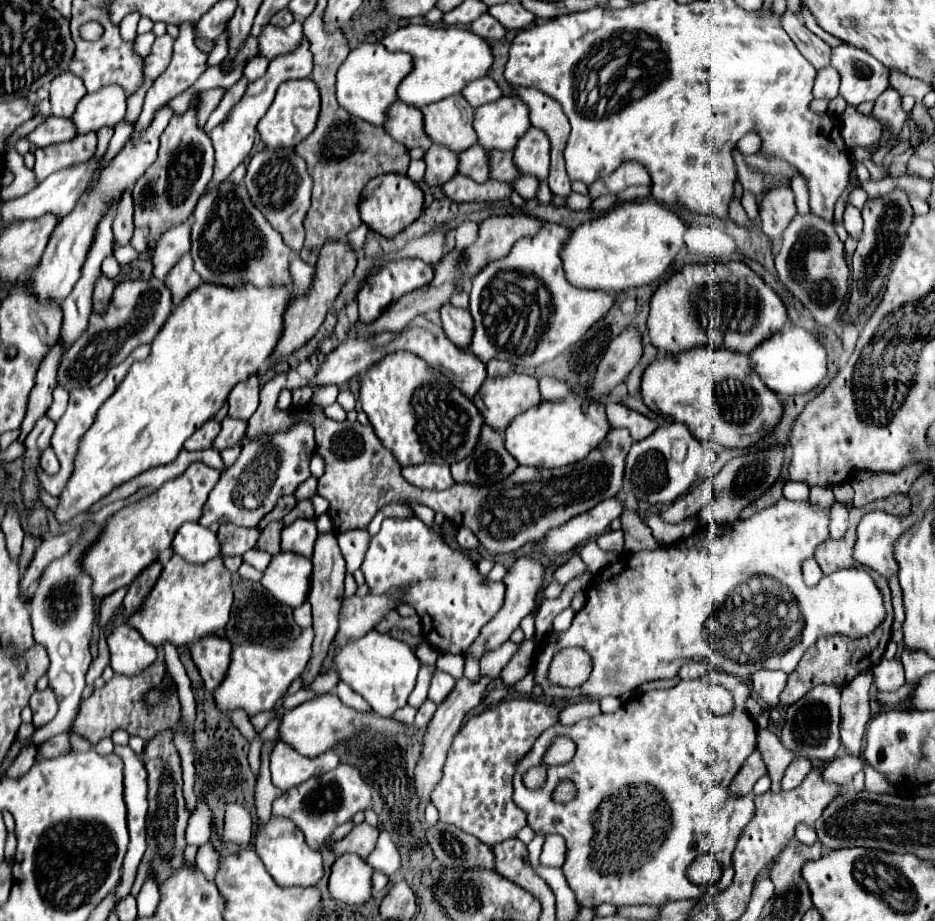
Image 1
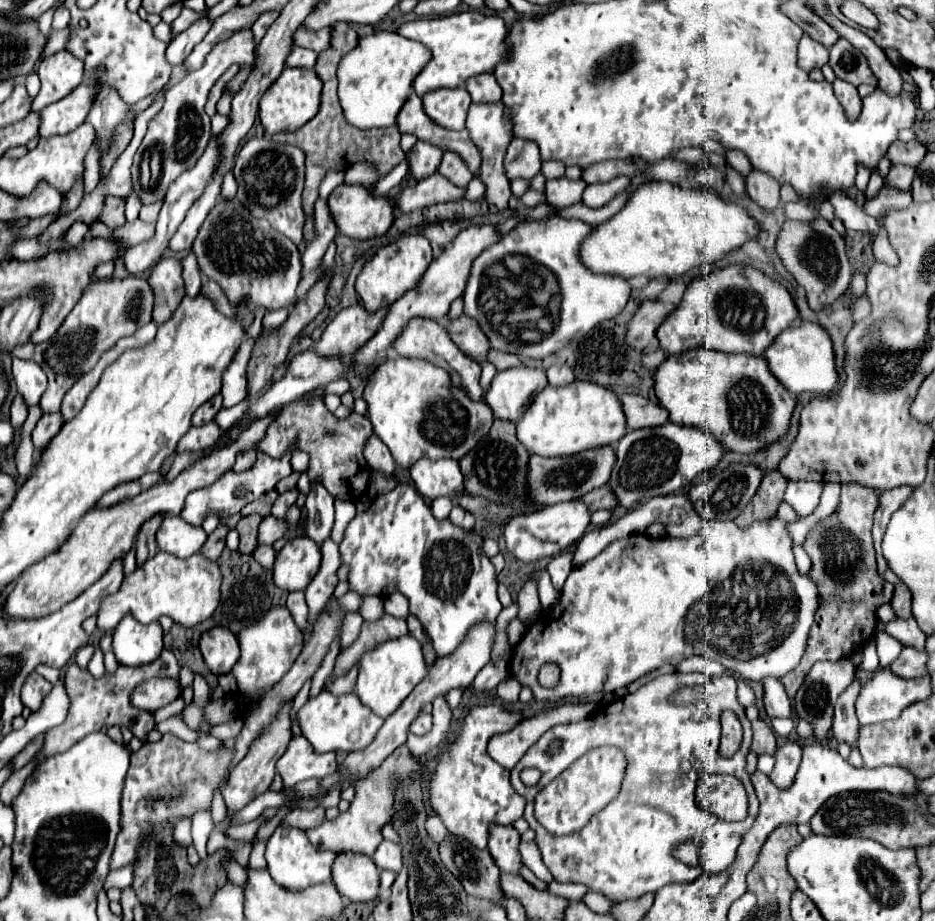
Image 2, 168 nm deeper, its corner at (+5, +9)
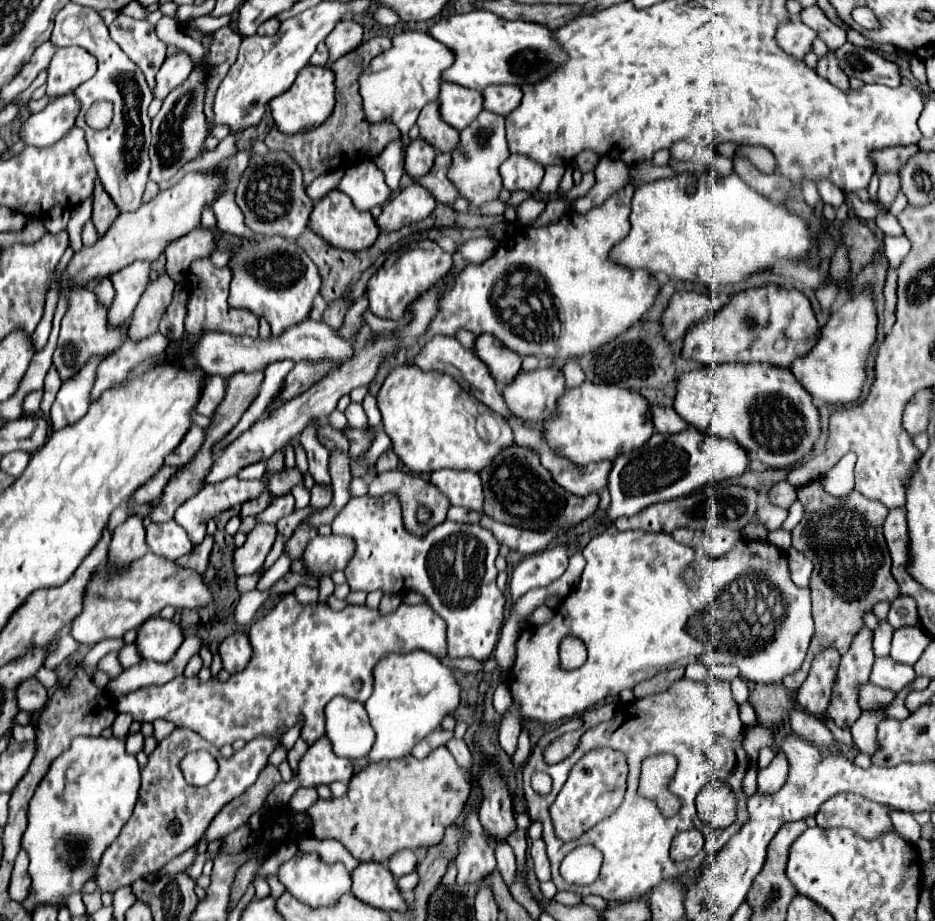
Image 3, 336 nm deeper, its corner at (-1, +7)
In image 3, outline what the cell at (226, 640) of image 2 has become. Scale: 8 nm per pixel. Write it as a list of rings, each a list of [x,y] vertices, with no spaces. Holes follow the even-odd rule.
[[[235,632],[229,634],[221,644],[219,644],[219,656],[223,660],[223,668],[229,674],[241,672],[247,662],[251,660],[251,644],[245,632]]]

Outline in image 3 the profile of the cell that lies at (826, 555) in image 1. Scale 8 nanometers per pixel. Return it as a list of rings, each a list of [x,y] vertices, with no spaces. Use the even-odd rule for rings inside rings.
[[[819,480],[799,488],[797,498],[805,506],[805,516],[791,534],[793,548],[803,552],[815,566],[809,586],[815,636],[801,670],[783,678],[783,686],[791,692],[805,682],[811,662],[819,652],[835,648],[845,654],[855,634],[863,628],[863,616],[871,612],[877,602],[893,602],[901,596],[899,584],[895,584],[895,578],[891,576],[891,556],[883,538],[883,520],[889,512],[883,504],[871,502],[859,492],[851,492],[843,498],[827,496],[821,490]]]

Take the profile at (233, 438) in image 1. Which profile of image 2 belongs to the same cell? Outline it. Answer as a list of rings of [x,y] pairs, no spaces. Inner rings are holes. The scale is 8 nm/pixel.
[[[209,422],[205,426],[191,426],[189,434],[179,442],[177,452],[181,454],[181,452],[205,450],[205,448],[213,446],[219,436],[221,436],[221,428],[217,428],[215,422]]]

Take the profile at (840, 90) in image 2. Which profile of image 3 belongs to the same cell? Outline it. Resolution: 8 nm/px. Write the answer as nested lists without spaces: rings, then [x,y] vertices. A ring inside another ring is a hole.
[[[829,52],[829,56],[821,58],[819,60],[819,66],[817,66],[817,74],[827,78],[831,84],[835,84],[837,88],[841,88],[843,92],[849,90],[849,78],[843,74],[843,70],[839,68],[837,64],[837,58],[833,52]]]

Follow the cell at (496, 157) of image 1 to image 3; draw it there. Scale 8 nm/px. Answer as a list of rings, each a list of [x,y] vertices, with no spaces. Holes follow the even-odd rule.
[[[431,102],[421,110],[417,126],[421,138],[427,140],[427,144],[431,144],[437,152],[455,152],[455,148],[459,146],[459,130],[441,120],[437,102]]]

